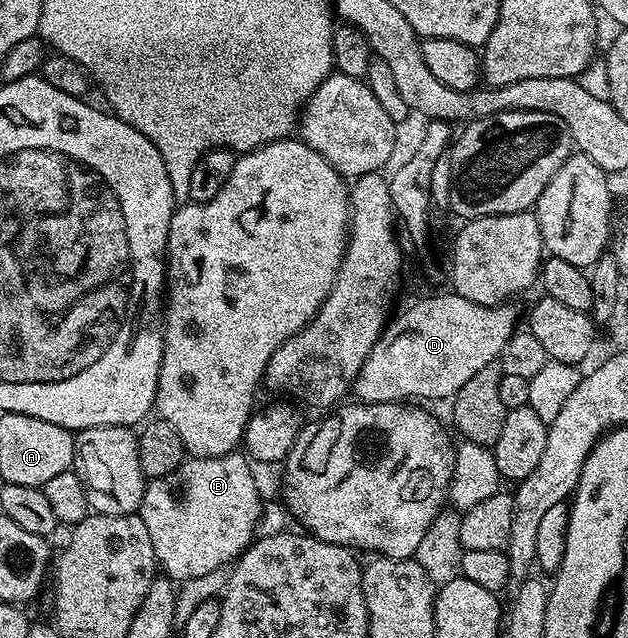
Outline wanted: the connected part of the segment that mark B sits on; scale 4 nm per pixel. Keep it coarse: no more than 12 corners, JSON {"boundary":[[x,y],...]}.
{"boundary":[[248,458],[183,461],[137,514],[180,583],[252,544],[263,499]]}

